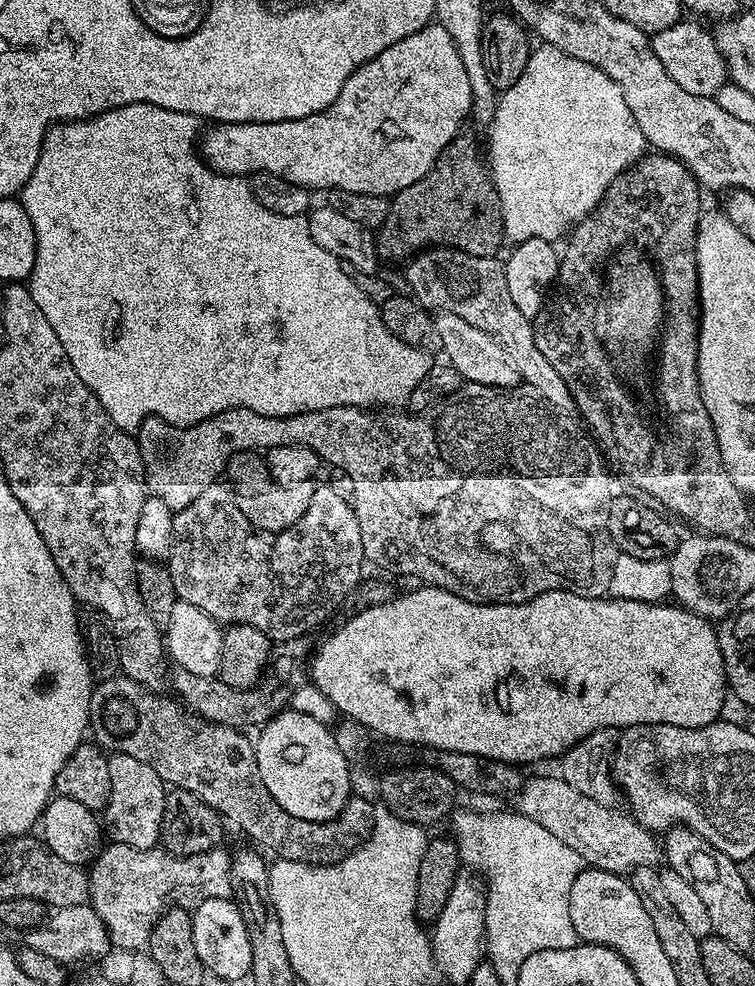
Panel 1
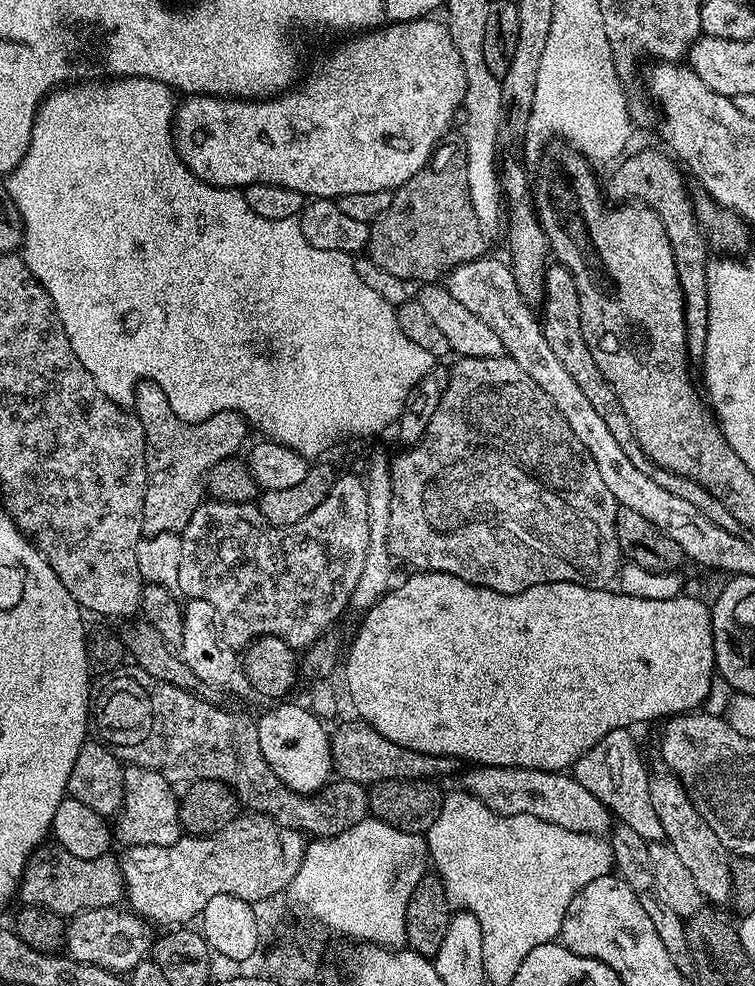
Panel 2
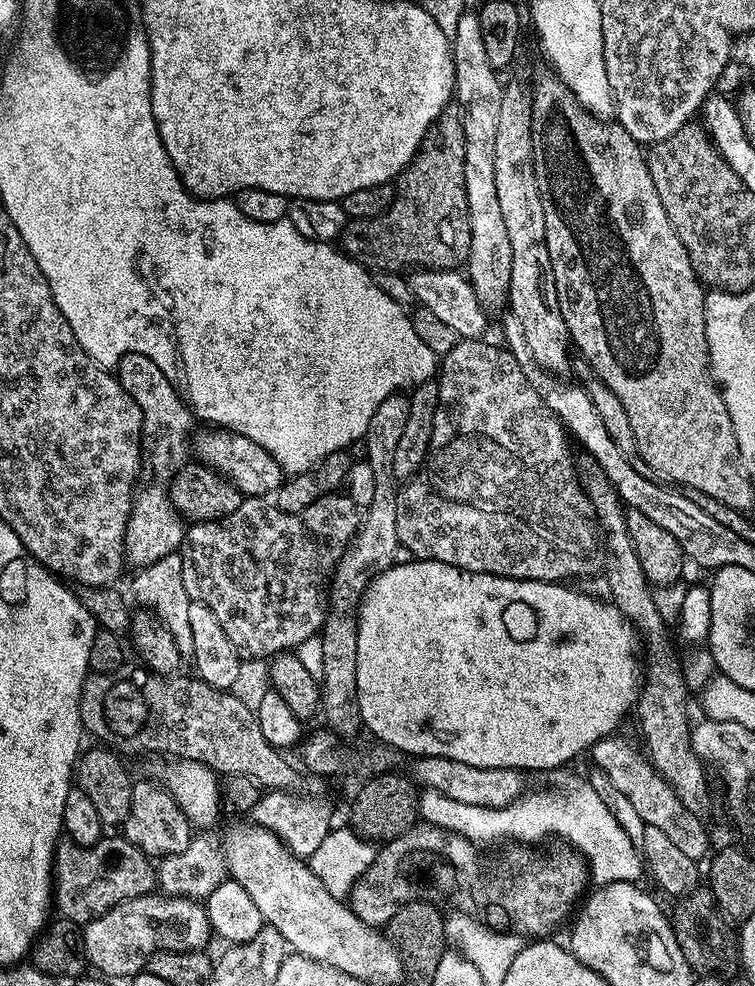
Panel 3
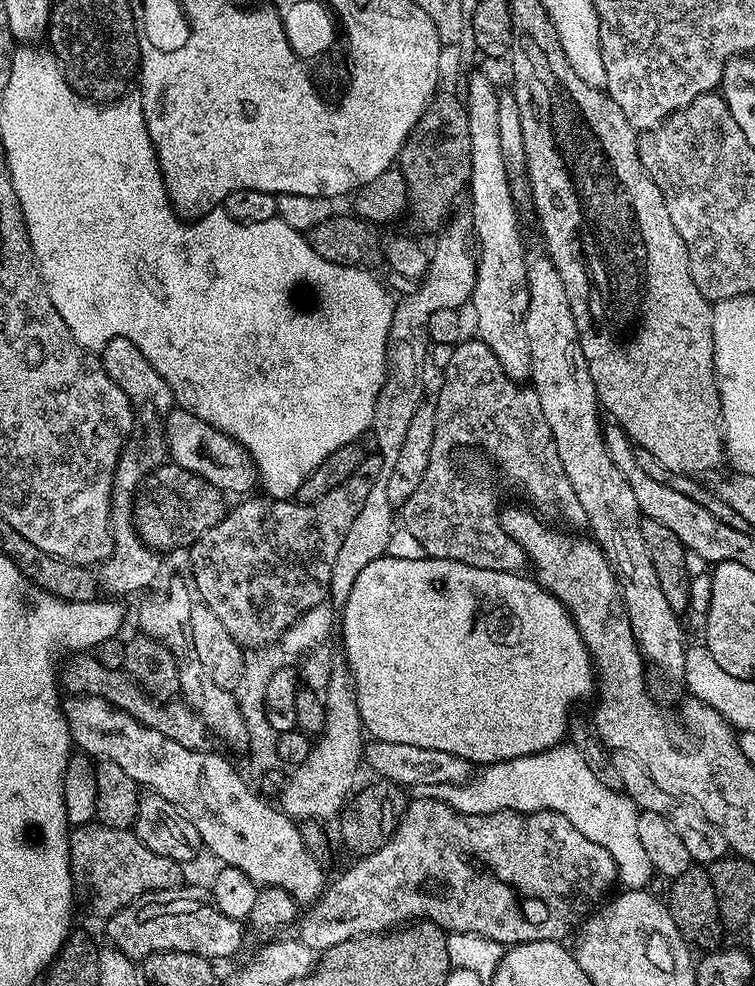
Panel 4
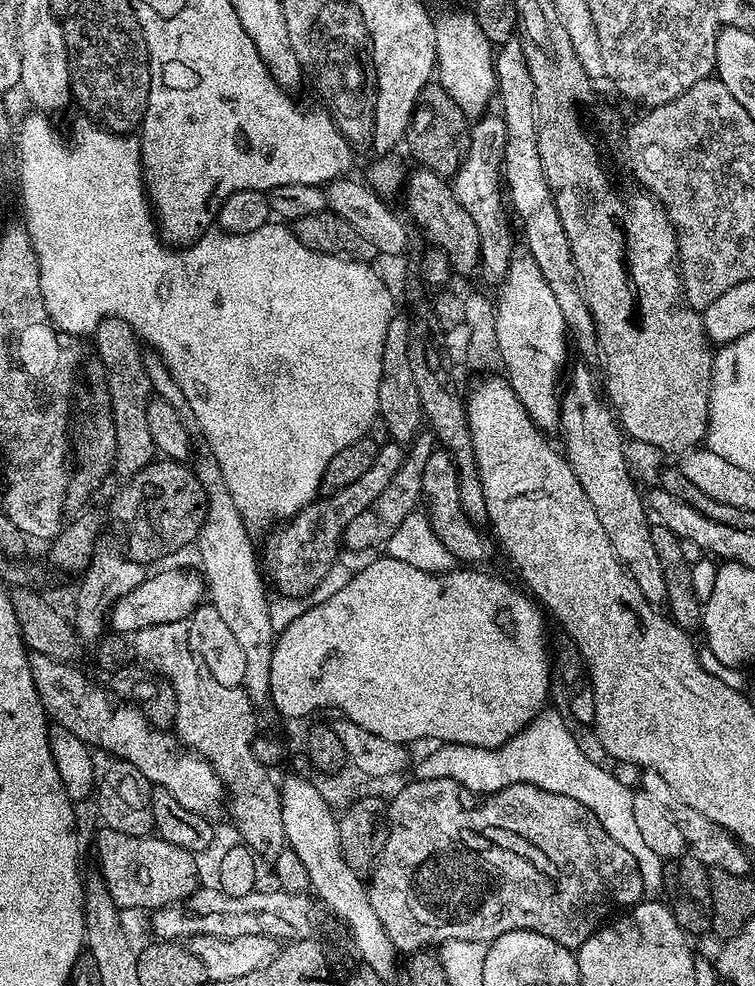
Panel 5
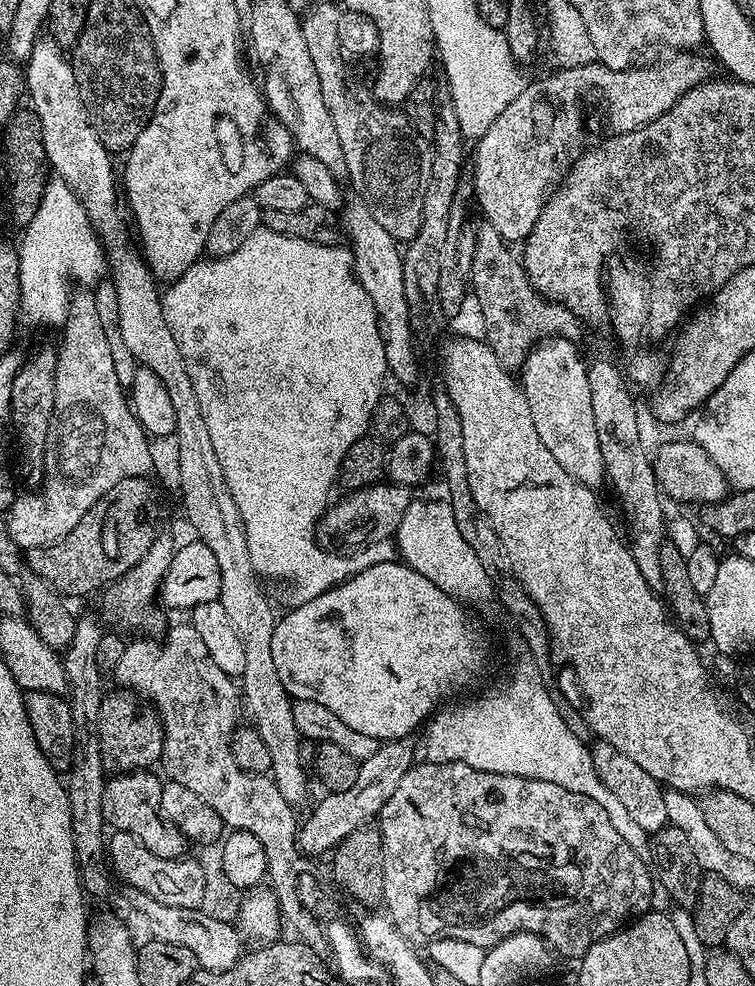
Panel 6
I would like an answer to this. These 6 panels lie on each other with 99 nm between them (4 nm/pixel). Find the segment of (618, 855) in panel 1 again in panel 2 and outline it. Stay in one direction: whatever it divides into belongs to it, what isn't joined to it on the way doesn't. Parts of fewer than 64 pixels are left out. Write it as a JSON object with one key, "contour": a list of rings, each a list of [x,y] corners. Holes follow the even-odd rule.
{"contour":[[[472,766],[467,770],[469,772],[464,776],[463,791],[475,796],[485,808],[498,816],[533,816],[571,832],[604,834],[613,827],[614,816],[608,807],[598,802],[598,798],[594,798],[586,786],[579,784],[575,775],[533,768]]]}

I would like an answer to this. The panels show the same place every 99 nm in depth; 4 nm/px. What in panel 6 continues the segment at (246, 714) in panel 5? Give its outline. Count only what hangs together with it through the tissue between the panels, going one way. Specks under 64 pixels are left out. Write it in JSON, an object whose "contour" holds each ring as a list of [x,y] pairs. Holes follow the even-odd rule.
{"contour":[[[191,623],[170,628],[163,633],[161,644],[156,638],[129,639],[125,643],[114,673],[115,683],[121,688],[131,688],[159,712],[164,727],[160,766],[166,772],[165,777],[209,803],[229,829],[253,833],[262,842],[267,856],[267,877],[272,882],[270,886],[283,921],[293,926],[301,943],[323,959],[328,930],[341,921],[340,906],[318,874],[319,863],[300,852],[296,840],[300,824],[295,807],[286,802],[269,775],[244,771],[234,759],[232,738],[242,713],[237,681],[218,670],[214,658],[210,658],[210,650],[206,650]]]}

